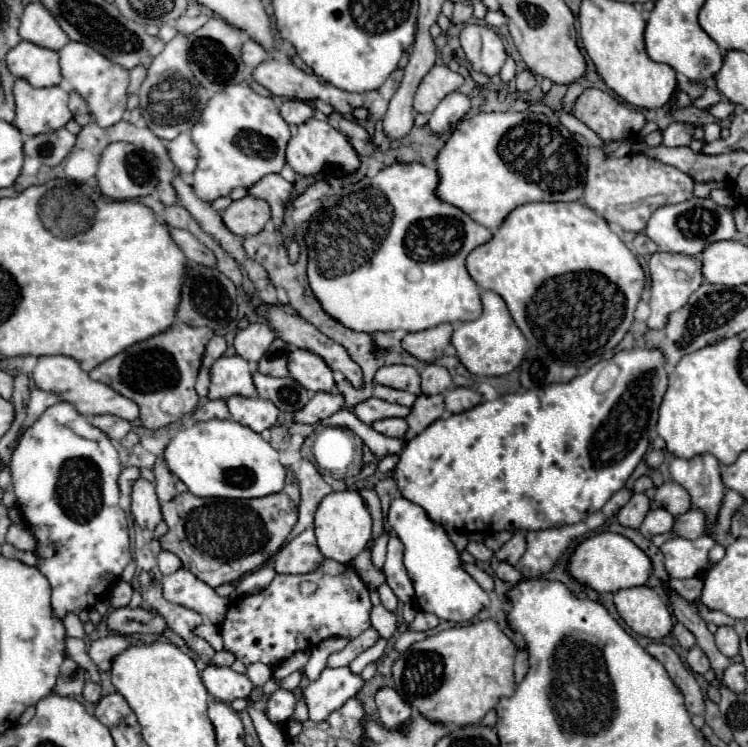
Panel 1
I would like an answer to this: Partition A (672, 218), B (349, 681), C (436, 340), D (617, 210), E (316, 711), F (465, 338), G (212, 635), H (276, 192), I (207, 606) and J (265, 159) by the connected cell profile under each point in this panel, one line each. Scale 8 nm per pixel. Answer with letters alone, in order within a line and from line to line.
A
B E
C
D
F
G
H
I
J

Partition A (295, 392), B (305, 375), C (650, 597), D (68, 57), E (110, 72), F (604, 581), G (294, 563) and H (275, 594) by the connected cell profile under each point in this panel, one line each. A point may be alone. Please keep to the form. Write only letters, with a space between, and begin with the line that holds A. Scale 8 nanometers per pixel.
A
B
C
D E
F
G
H

